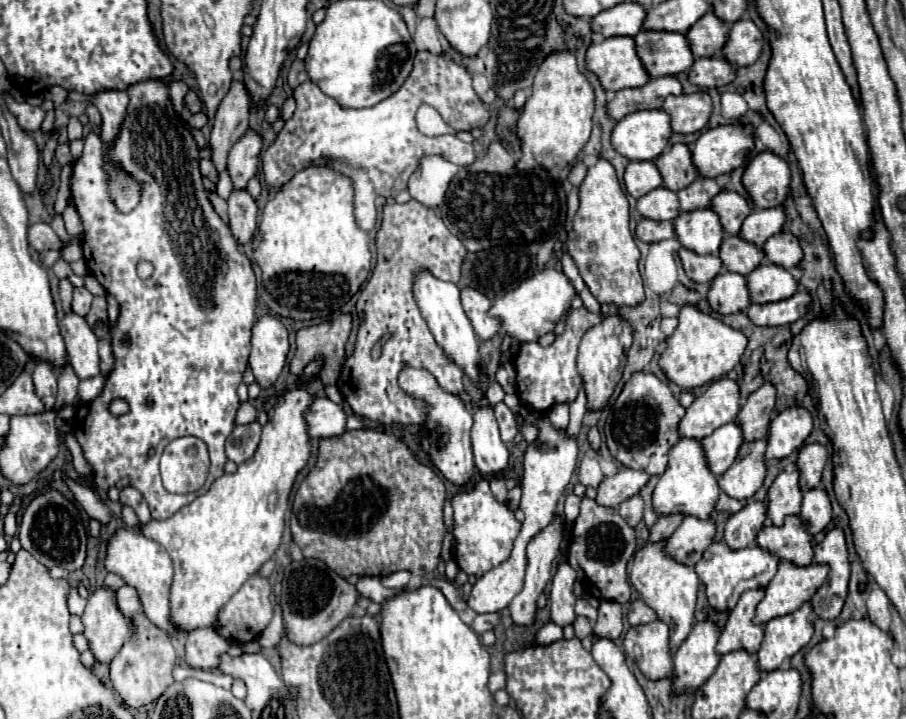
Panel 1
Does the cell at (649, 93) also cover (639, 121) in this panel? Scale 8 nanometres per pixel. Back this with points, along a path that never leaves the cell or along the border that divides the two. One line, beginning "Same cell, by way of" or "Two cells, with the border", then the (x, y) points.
Two cells, with the border (615, 123), (618, 123), (620, 120), (623, 120), (624, 116), (628, 116), (628, 114), (633, 114), (634, 112), (640, 110), (662, 109)

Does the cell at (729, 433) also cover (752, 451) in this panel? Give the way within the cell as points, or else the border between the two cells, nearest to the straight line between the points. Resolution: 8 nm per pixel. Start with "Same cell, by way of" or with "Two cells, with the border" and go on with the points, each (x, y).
Two cells, with the border (723, 475), (724, 472), (726, 472), (728, 468), (731, 468), (732, 464), (734, 464), (734, 462), (736, 461), (740, 446), (745, 441)

